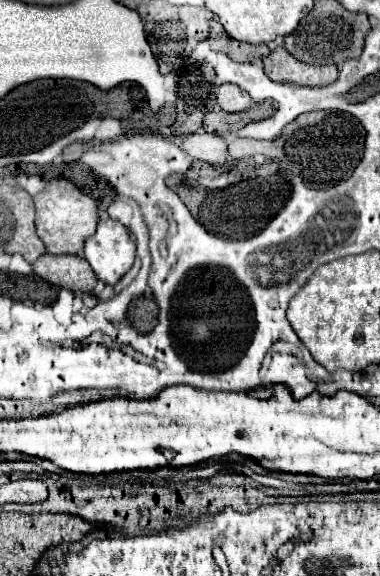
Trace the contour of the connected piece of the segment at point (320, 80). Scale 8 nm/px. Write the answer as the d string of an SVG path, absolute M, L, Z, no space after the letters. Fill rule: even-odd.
M284 47L272 51L264 61L264 71L272 81L294 85L328 85L336 79L336 65L308 65L294 59Z

